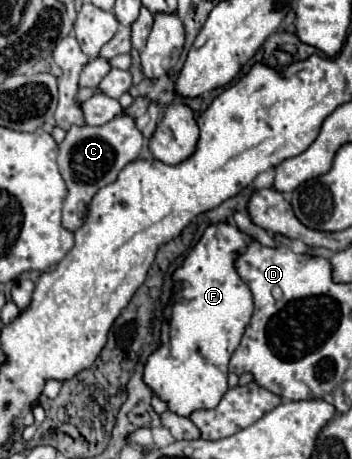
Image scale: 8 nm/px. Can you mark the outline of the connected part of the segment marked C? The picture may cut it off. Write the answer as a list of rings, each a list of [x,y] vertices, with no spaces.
[[[119,113],[113,121],[99,127],[73,125],[67,131],[67,137],[59,145],[59,159],[57,159],[59,171],[67,185],[67,197],[63,201],[63,221],[61,221],[65,229],[75,231],[83,223],[87,215],[87,205],[93,199],[93,195],[101,187],[113,183],[119,171],[141,155],[143,143],[145,139],[137,129],[135,119],[127,113]]]

